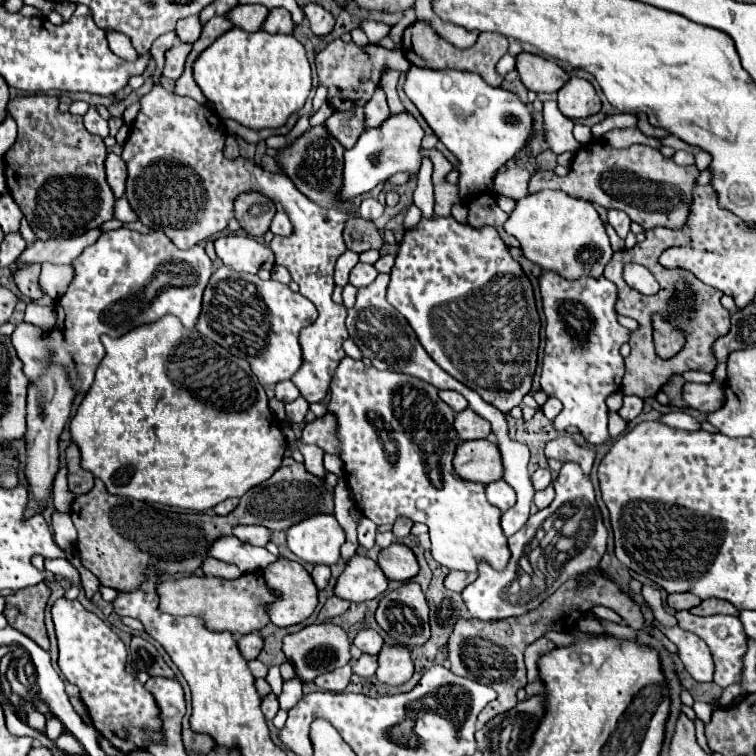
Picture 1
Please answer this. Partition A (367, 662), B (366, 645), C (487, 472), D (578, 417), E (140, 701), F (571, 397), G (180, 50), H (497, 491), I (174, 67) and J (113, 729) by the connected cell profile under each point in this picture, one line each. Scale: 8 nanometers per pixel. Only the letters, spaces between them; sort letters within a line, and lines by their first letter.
A
B
C
D F
E J
G I
H

